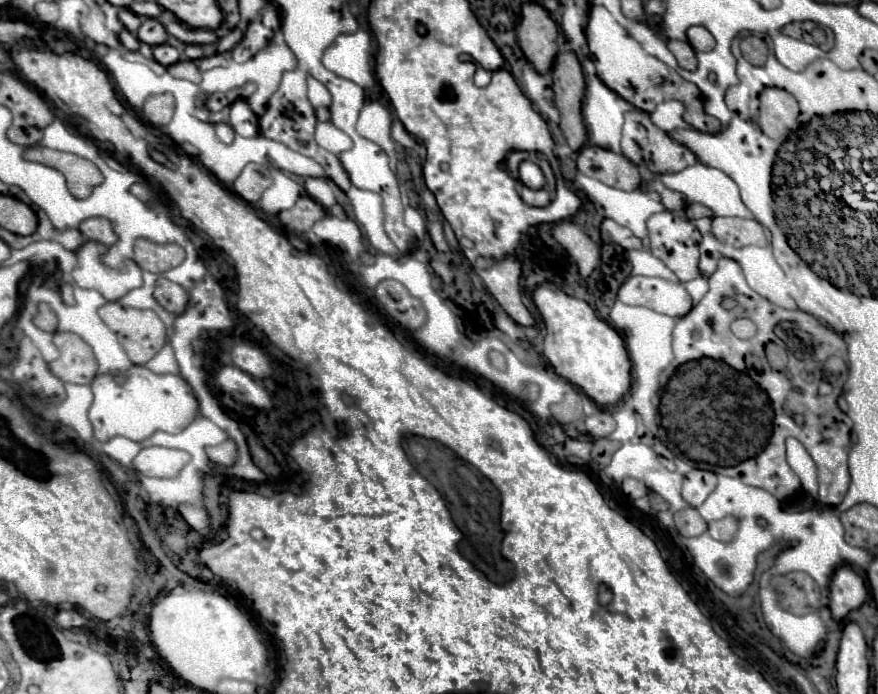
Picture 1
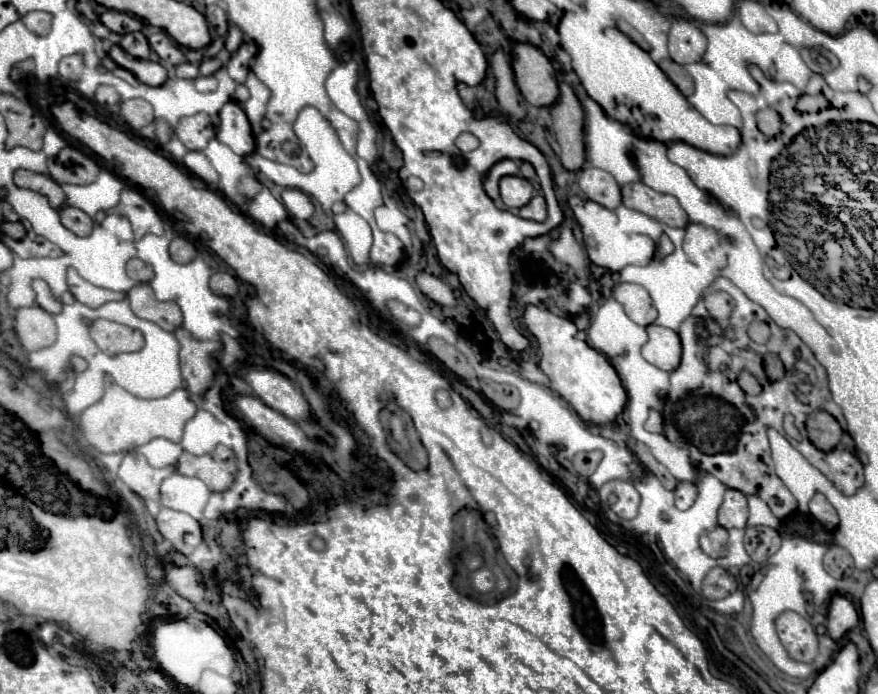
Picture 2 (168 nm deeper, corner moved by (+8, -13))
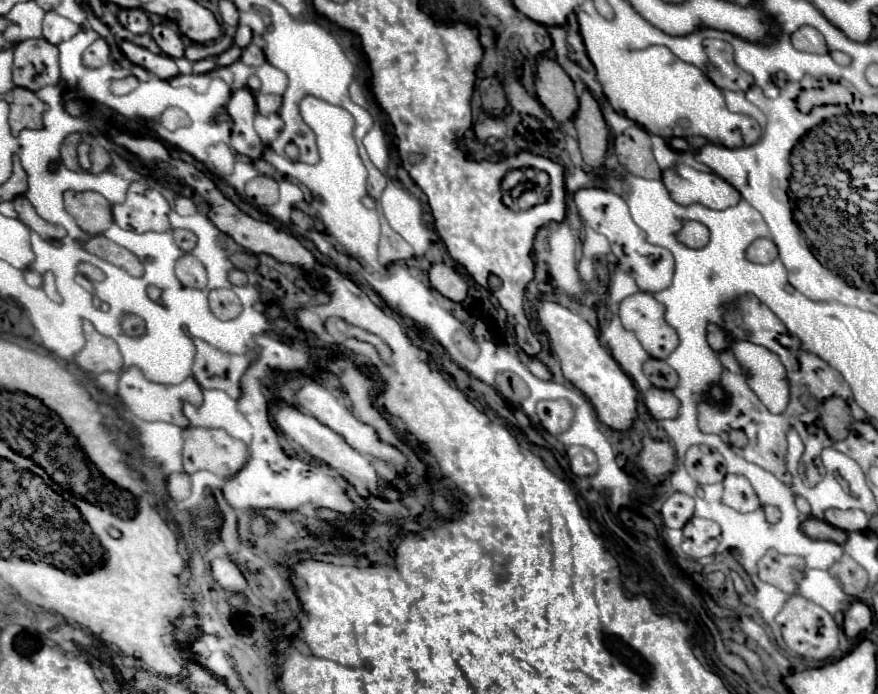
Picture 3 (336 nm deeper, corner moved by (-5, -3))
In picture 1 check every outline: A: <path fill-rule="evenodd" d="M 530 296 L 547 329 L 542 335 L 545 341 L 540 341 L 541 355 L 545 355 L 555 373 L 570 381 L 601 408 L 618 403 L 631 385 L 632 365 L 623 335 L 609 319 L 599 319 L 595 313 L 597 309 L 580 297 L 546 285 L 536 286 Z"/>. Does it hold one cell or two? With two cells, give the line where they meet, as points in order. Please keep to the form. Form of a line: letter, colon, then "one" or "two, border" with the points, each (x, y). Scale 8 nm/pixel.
A: one

